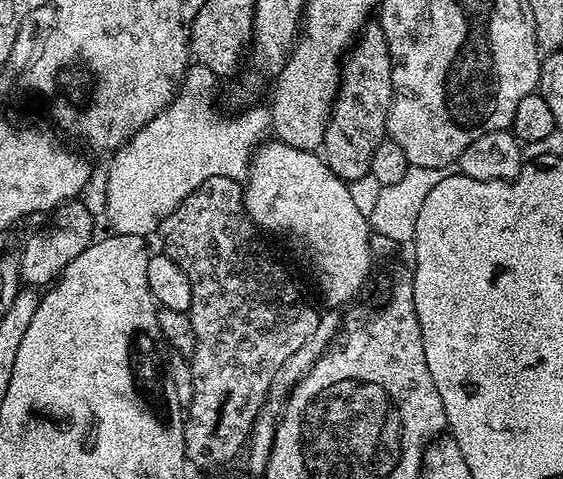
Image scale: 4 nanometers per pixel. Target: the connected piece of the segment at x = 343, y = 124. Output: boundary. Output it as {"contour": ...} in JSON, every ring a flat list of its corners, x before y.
{"contour":[[371,21,359,32,349,54,342,60,339,89,323,134,323,160,344,183,370,175,373,153,388,138,387,118,391,116,394,97,387,38,378,22]]}

